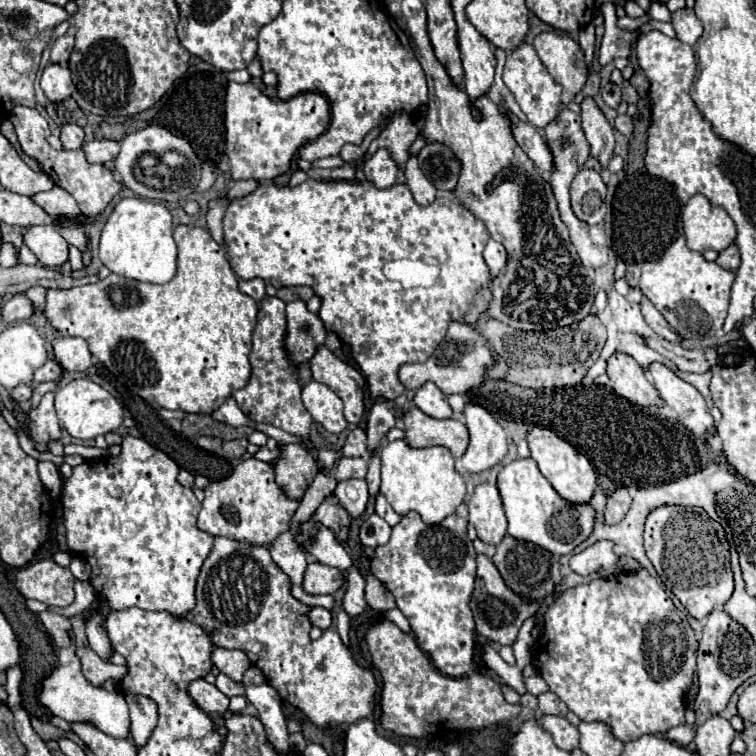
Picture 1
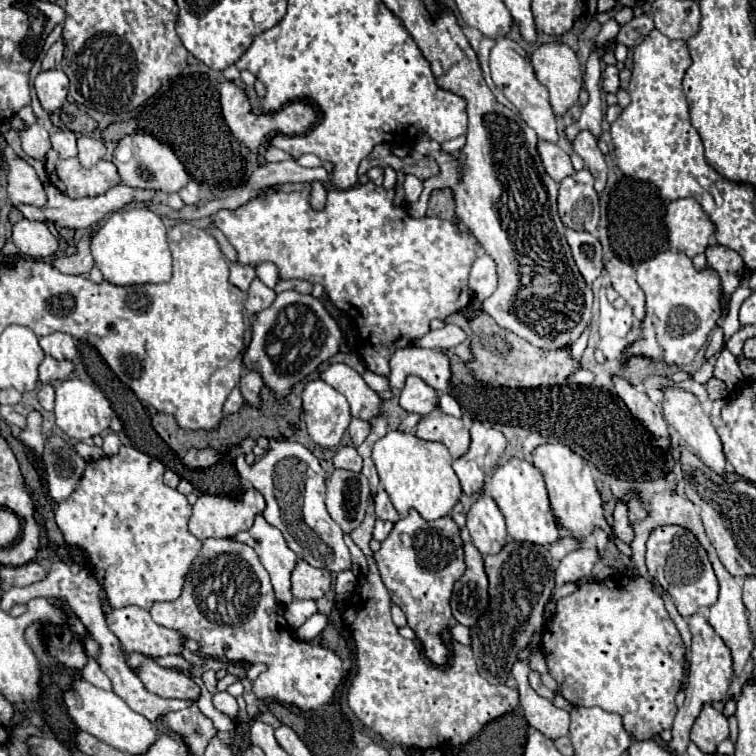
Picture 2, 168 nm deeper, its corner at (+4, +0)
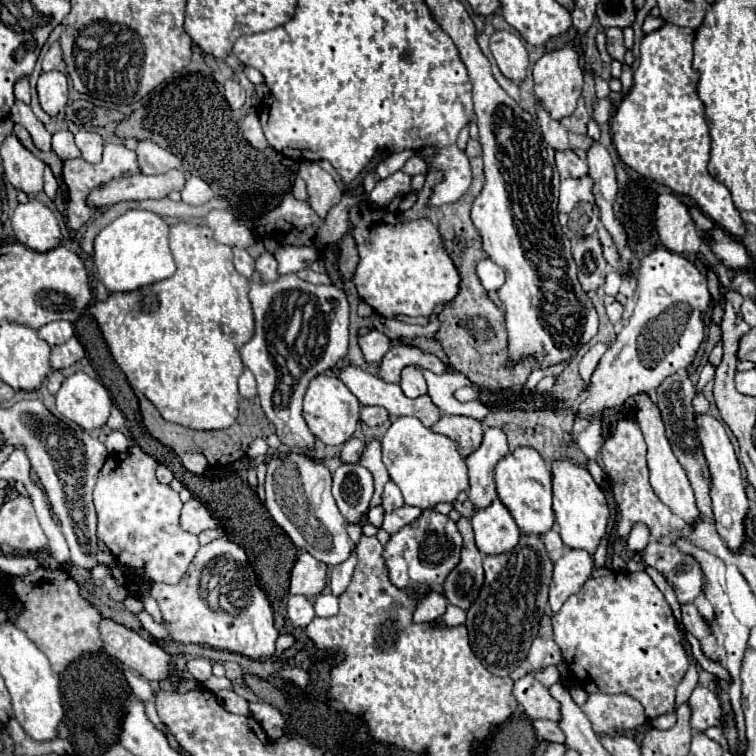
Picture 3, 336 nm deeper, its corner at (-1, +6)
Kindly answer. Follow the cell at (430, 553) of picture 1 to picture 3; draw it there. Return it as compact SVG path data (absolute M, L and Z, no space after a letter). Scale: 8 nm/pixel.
M425 510L413 524L403 526L391 536L385 546L383 560L393 586L413 596L427 596L437 586L443 586L447 574L457 566L461 554L461 534L457 524L435 510Z

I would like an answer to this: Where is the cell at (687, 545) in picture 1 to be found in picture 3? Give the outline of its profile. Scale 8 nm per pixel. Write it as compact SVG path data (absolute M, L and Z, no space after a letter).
M649 542L645 548L645 564L655 568L673 586L679 604L693 602L705 590L705 574L699 562L683 554L677 546L663 546L661 542Z

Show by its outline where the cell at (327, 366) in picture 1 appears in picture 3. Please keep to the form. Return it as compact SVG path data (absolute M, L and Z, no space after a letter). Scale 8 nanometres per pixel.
M349 364L341 368L339 378L357 396L361 406L383 406L391 416L415 416L427 428L433 426L441 416L427 394L407 398L399 384L389 384L371 372L361 370L359 366Z

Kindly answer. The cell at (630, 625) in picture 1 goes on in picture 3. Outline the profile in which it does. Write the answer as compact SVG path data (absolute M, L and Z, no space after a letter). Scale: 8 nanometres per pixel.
M611 572L587 580L585 586L577 594L569 596L561 610L551 616L551 622L553 640L561 648L563 660L575 672L581 684L587 682L587 694L629 694L641 702L649 720L675 712L675 688L683 680L689 660L673 612L647 572Z

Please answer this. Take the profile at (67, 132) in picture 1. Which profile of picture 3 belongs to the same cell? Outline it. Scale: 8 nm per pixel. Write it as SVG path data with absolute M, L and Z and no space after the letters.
M59 130L53 134L53 152L61 158L61 160L69 160L69 158L77 158L81 152L75 146L75 138L73 132L69 130Z

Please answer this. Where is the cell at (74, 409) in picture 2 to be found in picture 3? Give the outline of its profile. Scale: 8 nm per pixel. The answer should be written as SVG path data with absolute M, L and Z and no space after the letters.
M84 357L73 366L62 370L65 379L57 392L57 410L66 419L77 422L85 430L105 426L111 412L111 396L99 384L99 379L90 361Z

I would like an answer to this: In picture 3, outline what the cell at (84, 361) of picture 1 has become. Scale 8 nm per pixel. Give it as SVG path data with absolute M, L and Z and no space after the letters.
M57 320L57 322L51 322L51 324L43 326L43 328L39 328L37 334L39 334L49 346L65 344L65 342L73 336L73 324L71 324L71 322L65 322L65 320Z

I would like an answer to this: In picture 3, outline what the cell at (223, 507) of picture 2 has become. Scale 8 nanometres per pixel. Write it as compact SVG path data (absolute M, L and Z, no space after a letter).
M191 498L189 502L185 502L183 510L181 510L181 528L191 532L191 534L201 534L203 530L209 528L219 528L221 522L217 522L217 518L213 518L213 514L209 514L209 508L197 500Z

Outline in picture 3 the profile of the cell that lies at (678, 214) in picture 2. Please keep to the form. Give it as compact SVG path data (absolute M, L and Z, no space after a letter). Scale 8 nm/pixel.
M663 192L657 198L657 232L661 242L677 254L695 254L699 252L703 240L697 232L697 226L689 214L687 204L671 194L671 192Z

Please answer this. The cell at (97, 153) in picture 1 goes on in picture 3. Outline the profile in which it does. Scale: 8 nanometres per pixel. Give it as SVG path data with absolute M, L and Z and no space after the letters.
M81 130L75 134L75 144L77 148L81 150L81 156L91 162L91 164L97 164L101 162L101 154L103 154L103 138L97 134L97 132L87 132L87 130Z

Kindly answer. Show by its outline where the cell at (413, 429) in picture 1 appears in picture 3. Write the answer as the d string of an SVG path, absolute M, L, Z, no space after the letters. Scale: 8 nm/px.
M441 416L431 426L431 430L455 440L459 454L463 458L469 456L471 452L475 452L483 440L481 422L475 418L467 418L467 416Z

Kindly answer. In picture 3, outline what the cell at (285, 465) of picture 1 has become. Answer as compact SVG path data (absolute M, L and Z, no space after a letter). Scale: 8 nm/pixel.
M299 452L271 458L267 462L265 494L265 508L269 510L271 518L289 534L295 546L307 550L313 554L313 558L325 562L327 566L337 566L349 558L351 540L345 530L345 520L331 496L331 472L321 460Z

